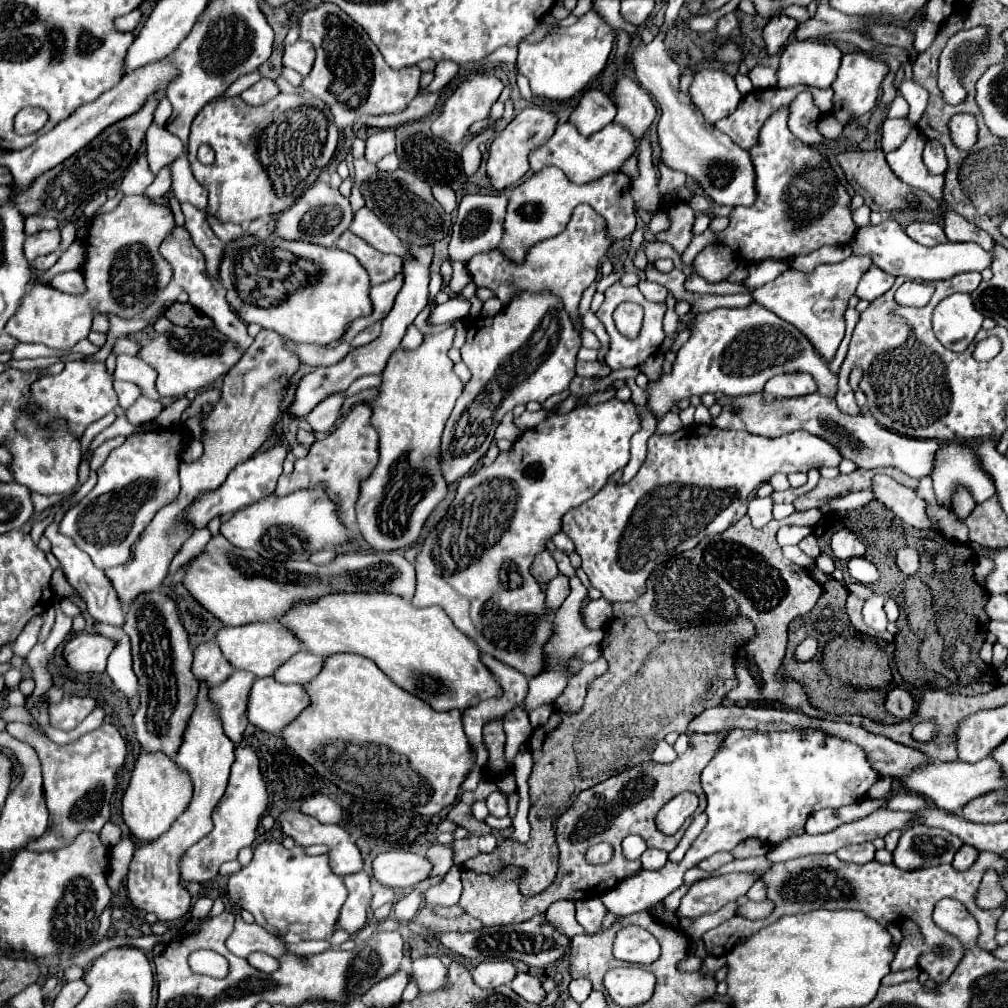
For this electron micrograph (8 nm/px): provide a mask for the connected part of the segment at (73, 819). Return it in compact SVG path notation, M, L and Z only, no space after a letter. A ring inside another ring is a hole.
M8 723L6 731L28 743L42 761L44 775L44 795L50 811L48 831L26 845L28 851L50 851L66 847L82 831L100 833L100 829L110 821L110 799L116 791L118 777L126 761L126 741L114 725L100 725L98 729L78 737L68 745L56 745L40 731L24 723Z

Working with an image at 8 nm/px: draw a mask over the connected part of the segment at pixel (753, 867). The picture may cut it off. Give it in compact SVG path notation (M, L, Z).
M758 855L758 857L746 857L746 859L736 859L729 864L724 865L720 869L712 873L706 873L705 877L714 877L725 875L728 873L756 873L762 876L770 868L770 862L766 855Z

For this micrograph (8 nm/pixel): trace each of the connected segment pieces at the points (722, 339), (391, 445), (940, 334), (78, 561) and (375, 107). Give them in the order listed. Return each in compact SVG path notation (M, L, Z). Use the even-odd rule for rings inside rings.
M750 303L748 307L742 307L742 309L712 309L696 317L692 337L680 347L678 357L672 365L672 371L662 373L658 381L650 381L646 409L660 421L672 407L678 405L680 399L690 399L692 395L702 397L706 393L722 393L728 397L754 395L754 393L762 393L770 377L784 375L784 373L810 373L816 379L816 383L822 387L822 395L834 397L836 393L836 383L838 383L836 375L830 373L828 365L824 363L824 357L794 325L782 321L764 305L758 305L758 303Z
M446 329L442 333L424 335L424 341L414 351L394 351L388 359L388 365L382 373L380 397L372 401L374 407L372 425L380 433L380 461L368 477L368 481L360 487L360 499L356 505L358 513L358 529L364 541L378 551L394 551L412 545L422 531L424 521L434 511L434 507L446 497L446 485L440 477L440 437L444 425L456 405L456 399L462 393L462 381L452 371L452 361L448 357L448 349L452 347L454 329Z
M954 293L934 309L934 333L944 347L964 351L982 327L982 313L976 311L968 293Z
M58 509L56 515L54 515L54 521L52 521L52 523L46 527L46 531L44 531L44 535L46 535L46 537L50 539L50 543L52 543L52 553L54 553L56 559L60 561L62 571L64 571L68 583L70 583L70 585L80 593L80 597L84 599L84 603L86 603L86 607L88 607L88 613L90 613L96 621L110 623L110 625L122 625L122 623L124 623L124 611L122 611L122 607L120 607L122 603L120 603L118 593L116 593L116 589L112 587L110 579L104 575L104 571L100 571L100 569L92 563L92 559L90 559L82 549L78 549L78 547L74 545L72 539L68 539L68 537L64 537L64 535L58 533L58 525L60 525L64 513L66 513L64 509Z
M322 3L316 9L306 11L300 17L300 39L310 41L316 49L316 63L310 71L310 75L302 81L302 89L318 99L322 99L328 105L344 105L346 109L358 113L358 115L382 115L382 113L396 113L402 111L408 101L418 93L418 81L420 81L420 69L418 67L402 67L402 69L392 69L384 65L384 59L380 57L380 51L376 45L370 41L370 37L352 21L340 7L332 3Z

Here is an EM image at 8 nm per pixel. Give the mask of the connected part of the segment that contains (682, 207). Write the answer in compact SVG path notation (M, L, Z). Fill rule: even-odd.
M666 201L664 211L668 215L670 227L662 233L656 233L654 239L668 243L670 247L676 249L678 255L682 255L694 237L692 225L694 225L696 213L692 207L686 205L686 201Z

